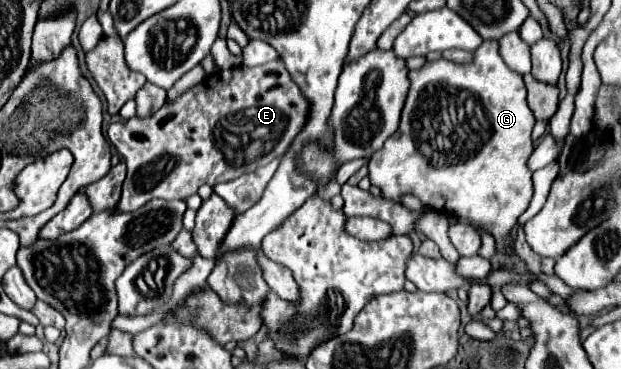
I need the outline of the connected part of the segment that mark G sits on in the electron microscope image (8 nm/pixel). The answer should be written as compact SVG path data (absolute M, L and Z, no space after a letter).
M483 41L483 45L475 51L473 63L455 65L447 59L439 59L425 63L419 71L411 71L409 79L411 89L401 113L399 129L369 161L371 183L377 185L387 199L399 201L403 193L413 193L425 207L451 211L453 215L467 219L481 231L493 235L497 253L511 255L511 229L533 197L533 181L531 171L527 169L527 159L533 153L531 131L535 127L535 115L527 103L523 75L511 71L503 63L497 41Z

